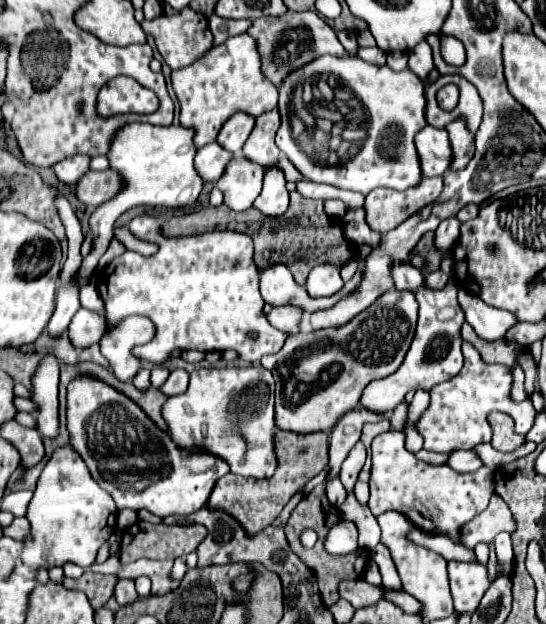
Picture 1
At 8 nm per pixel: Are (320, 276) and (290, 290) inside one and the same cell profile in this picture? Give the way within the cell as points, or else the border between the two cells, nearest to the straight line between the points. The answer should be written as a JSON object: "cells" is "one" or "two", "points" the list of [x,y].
{"cells":"two","points":[[304,285],[309,296],[312,296],[313,298],[322,298],[331,297],[336,293],[340,292],[342,290],[342,287],[344,286],[344,283]]}

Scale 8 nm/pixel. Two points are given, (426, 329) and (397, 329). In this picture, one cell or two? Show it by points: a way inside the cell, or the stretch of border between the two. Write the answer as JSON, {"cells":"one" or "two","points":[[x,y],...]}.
{"cells":"two","points":[[376,380],[393,375],[393,372],[396,372],[401,367],[413,341],[416,325],[418,324],[418,302],[414,292],[393,288]]}

